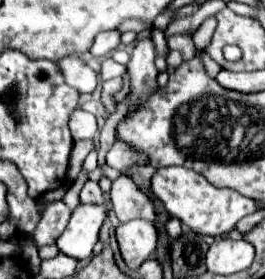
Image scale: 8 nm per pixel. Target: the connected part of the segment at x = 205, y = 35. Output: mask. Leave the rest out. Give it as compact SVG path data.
M211 16L211 18L209 18L207 22L203 22L201 28L193 34L193 42L195 42L197 50L201 50L201 52L207 50L209 42L211 42L211 36L213 36L213 30L215 30L215 24L217 24L217 20L215 20L215 16Z

